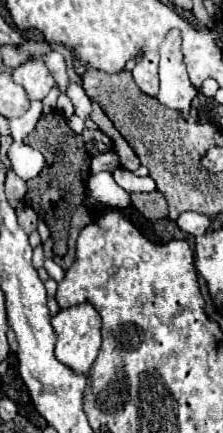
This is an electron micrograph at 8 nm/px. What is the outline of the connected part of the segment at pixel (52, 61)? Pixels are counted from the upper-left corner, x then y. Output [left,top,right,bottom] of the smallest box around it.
[35,52,67,90]

